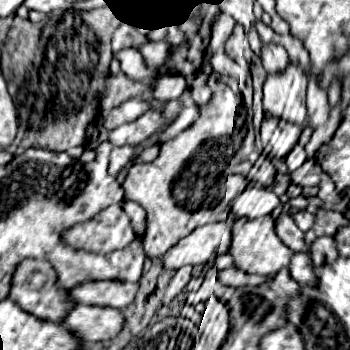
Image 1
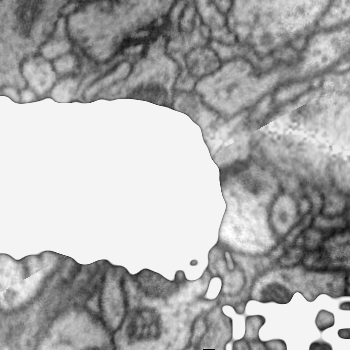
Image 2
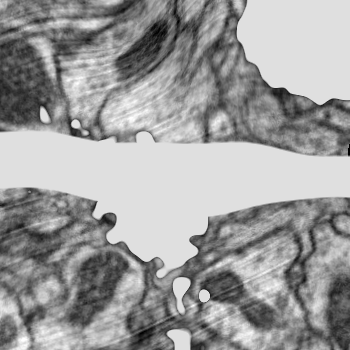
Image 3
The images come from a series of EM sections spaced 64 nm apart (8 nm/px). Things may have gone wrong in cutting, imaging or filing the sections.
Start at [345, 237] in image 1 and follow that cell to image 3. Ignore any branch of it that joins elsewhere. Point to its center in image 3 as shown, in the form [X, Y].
[285, 214]

